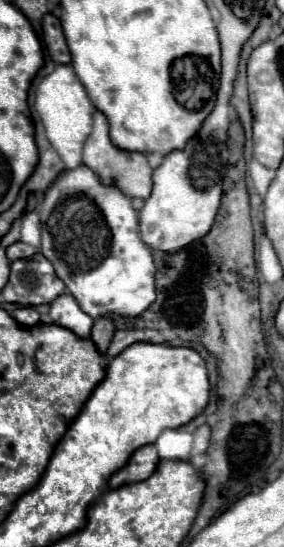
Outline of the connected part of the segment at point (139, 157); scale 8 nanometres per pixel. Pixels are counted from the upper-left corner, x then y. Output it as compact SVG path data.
M96 111L94 113L94 129L90 137L84 143L84 153L82 153L82 163L94 169L104 183L116 183L126 195L130 197L142 197L146 199L152 191L152 167L146 161L146 155L140 151L124 151L118 149L108 135L108 119L104 113Z

